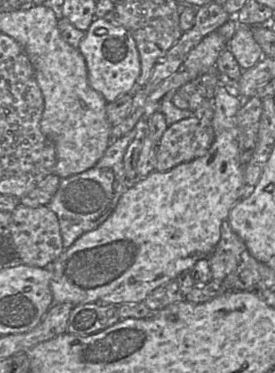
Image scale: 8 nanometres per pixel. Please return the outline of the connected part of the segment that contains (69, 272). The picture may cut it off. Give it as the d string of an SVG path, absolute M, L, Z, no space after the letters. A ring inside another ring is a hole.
M219 83L212 100L215 107L212 119L214 142L208 152L200 158L194 159L190 162L181 163L168 171L153 171L145 178L129 182L129 187L120 197L111 215L96 229L84 233L69 248L64 249L62 254L51 264L50 267L45 267L50 268L52 271L50 288L53 295L53 305L66 302L72 303L74 306L88 303L121 305L143 302L144 299L156 288L175 280L183 271L190 271L198 260L208 259L220 239L221 224L228 218L231 208L239 200L249 196L254 189L254 187L247 186L245 183L244 166L242 166L240 162L238 129L236 127L237 112L249 99L230 95L224 84Z

